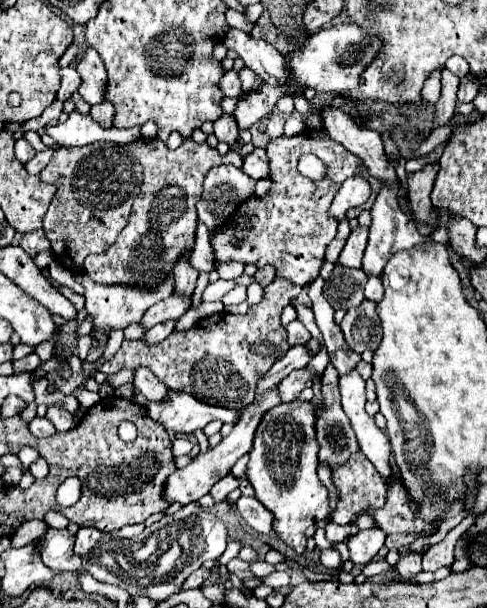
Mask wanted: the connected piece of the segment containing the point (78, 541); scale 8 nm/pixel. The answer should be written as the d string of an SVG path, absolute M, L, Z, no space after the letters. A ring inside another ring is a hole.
M81 526L79 532L75 534L75 554L83 556L87 552L91 552L101 540L101 532L97 528L89 528L89 526Z

